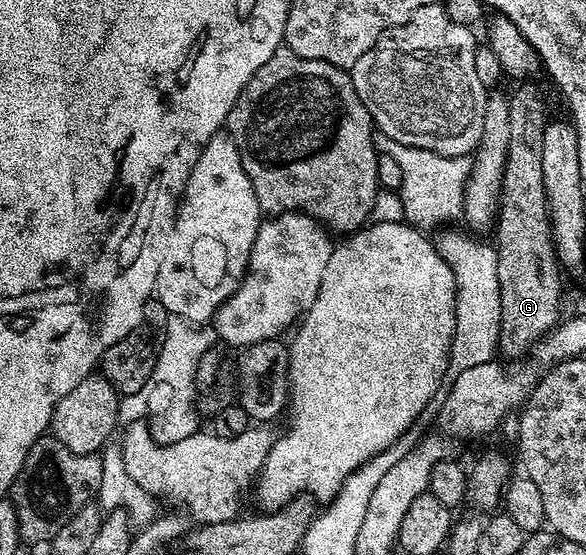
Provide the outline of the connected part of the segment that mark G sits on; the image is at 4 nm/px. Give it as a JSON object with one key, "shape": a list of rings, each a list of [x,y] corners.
{"shape":[[[521,81],[516,86],[513,95],[508,96],[511,141],[507,141],[501,206],[497,208],[495,220],[499,289],[502,293],[499,351],[509,361],[526,358],[534,345],[562,318],[563,271],[553,248],[553,225],[549,221],[547,193],[543,189],[543,129],[549,124],[551,115],[545,112],[545,99],[533,81]]]}

